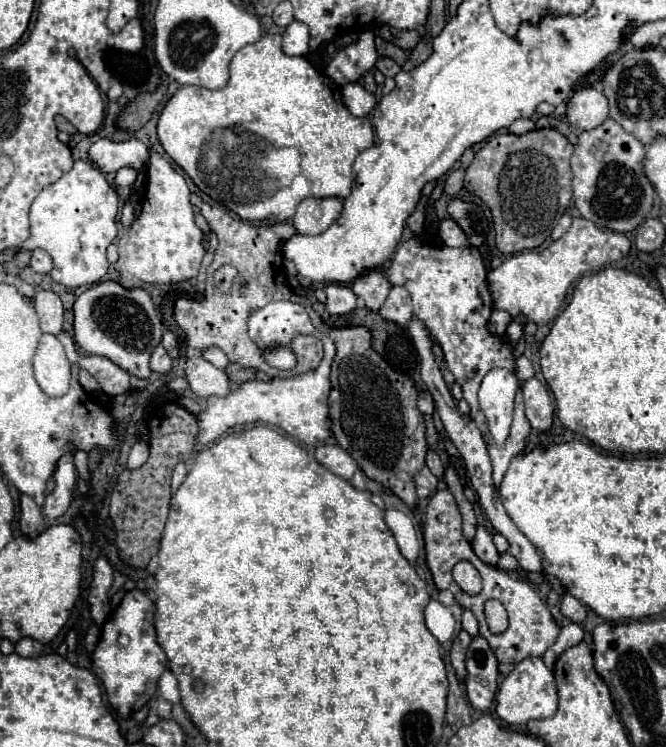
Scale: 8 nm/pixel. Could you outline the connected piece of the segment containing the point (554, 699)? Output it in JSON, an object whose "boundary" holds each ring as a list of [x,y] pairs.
{"boundary":[[[526,658],[514,666],[514,670],[504,678],[496,696],[496,712],[508,724],[526,724],[536,718],[550,718],[558,710],[558,692],[552,670],[542,662],[542,658]]]}

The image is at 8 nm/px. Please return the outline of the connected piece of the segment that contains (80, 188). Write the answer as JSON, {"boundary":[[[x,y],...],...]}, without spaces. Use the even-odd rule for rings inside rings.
{"boundary":[[[76,160],[68,174],[46,186],[34,200],[30,208],[32,236],[28,242],[32,248],[42,248],[52,256],[54,270],[50,276],[56,282],[68,288],[90,286],[108,272],[106,248],[118,234],[116,214],[118,194],[114,188],[90,162]]]}

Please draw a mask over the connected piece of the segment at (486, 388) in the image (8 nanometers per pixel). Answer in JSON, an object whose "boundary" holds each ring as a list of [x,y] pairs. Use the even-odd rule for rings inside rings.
{"boundary":[[[504,368],[490,370],[478,390],[480,410],[486,416],[488,430],[498,446],[504,446],[510,424],[512,424],[512,404],[518,390],[518,378],[514,372]]]}

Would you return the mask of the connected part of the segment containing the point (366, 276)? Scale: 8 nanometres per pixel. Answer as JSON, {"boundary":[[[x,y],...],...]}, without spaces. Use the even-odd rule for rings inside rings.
{"boundary":[[[370,270],[370,272],[364,272],[362,276],[358,276],[354,282],[352,282],[352,290],[358,298],[364,300],[366,308],[370,308],[372,312],[378,312],[384,304],[384,300],[388,298],[388,292],[390,292],[390,282],[386,280],[384,272],[380,270]]]}

